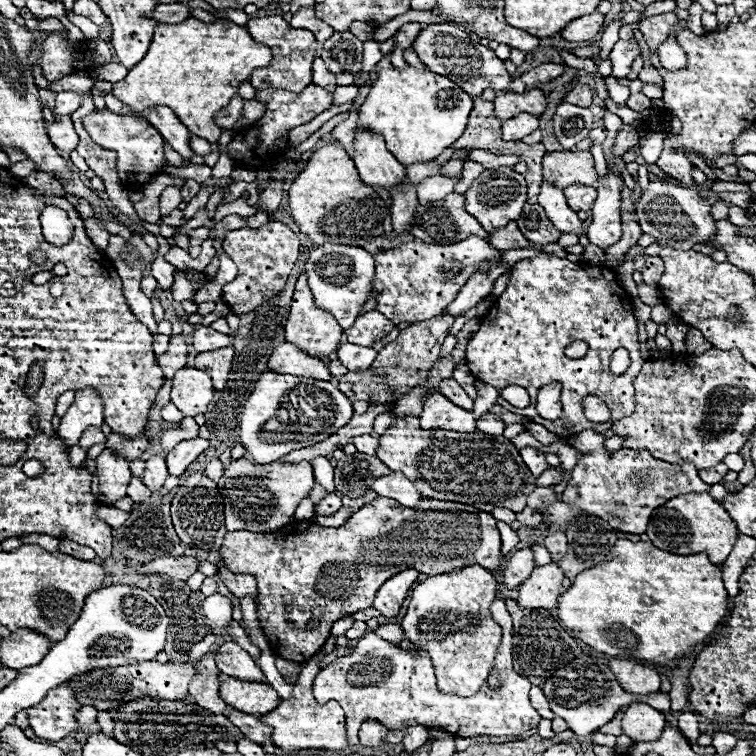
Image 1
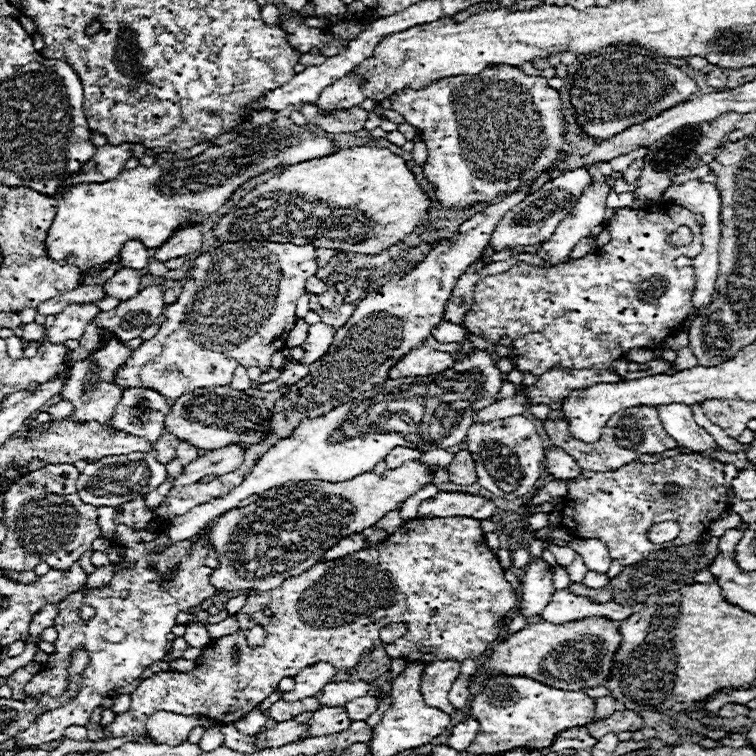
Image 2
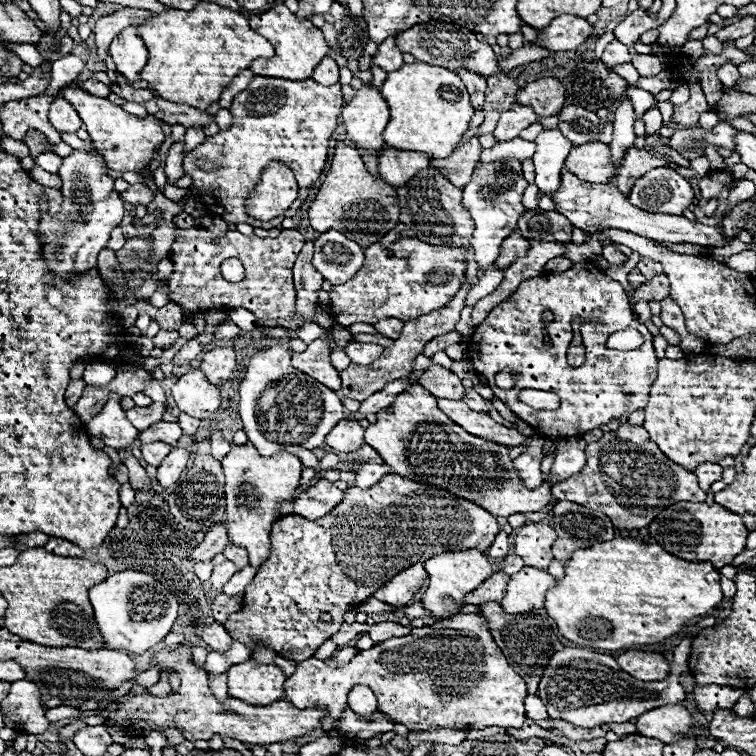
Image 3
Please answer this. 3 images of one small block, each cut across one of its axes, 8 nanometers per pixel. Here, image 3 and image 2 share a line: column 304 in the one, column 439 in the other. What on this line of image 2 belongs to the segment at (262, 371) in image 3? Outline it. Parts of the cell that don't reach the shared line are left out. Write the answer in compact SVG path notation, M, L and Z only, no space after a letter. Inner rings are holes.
M476 350L472 358L458 356L458 364L454 364L450 372L398 380L388 378L384 384L378 384L362 396L332 408L324 416L302 420L288 438L280 440L262 456L262 460L256 462L238 488L230 490L222 498L214 498L192 508L184 516L178 516L168 528L168 542L176 544L192 540L208 522L214 522L228 510L236 508L240 500L286 482L344 482L372 470L396 446L410 446L426 452L430 448L446 448L446 436L452 436L450 442L458 444L466 440L468 426L472 424L470 412L478 412L486 408L486 404L492 404L500 386L502 372L482 350Z

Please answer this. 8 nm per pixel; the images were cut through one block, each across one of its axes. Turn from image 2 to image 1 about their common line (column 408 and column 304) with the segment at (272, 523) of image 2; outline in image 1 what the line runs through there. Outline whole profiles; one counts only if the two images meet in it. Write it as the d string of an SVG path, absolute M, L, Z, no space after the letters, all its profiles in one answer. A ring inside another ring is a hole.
M238 458L230 462L230 466L224 470L224 476L218 480L218 488L224 498L226 528L246 528L250 532L272 532L284 528L294 520L300 500L310 494L312 486L314 476L310 462L254 464L246 458Z

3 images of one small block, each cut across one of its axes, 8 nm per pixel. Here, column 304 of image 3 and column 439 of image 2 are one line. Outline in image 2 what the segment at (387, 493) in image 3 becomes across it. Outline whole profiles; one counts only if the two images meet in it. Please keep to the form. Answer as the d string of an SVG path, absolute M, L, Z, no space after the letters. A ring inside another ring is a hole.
M452 516L452 518L416 518L416 520L408 520L408 522L402 524L400 530L396 530L394 534L390 534L388 540L384 540L384 542L372 546L372 548L364 548L364 550L360 550L360 552L346 554L346 556L336 558L336 560L330 560L330 562L320 562L320 564L316 564L314 568L306 570L304 574L294 576L294 578L290 578L290 580L284 580L282 586L278 586L278 588L274 588L274 590L270 590L270 592L250 592L248 598L246 598L246 604L244 604L242 610L236 614L236 616L238 616L240 628L238 628L234 634L216 638L216 640L212 640L208 646L204 646L202 654L196 658L194 670L184 672L184 674L180 674L180 672L158 672L158 674L146 678L146 680L132 692L132 704L130 704L130 708L128 708L126 712L122 712L122 714L116 714L116 720L114 720L112 724L104 726L104 734L106 734L106 736L146 736L146 720L148 720L154 712L160 712L160 710L164 710L164 712L174 712L174 714L178 712L178 714L182 714L182 716L206 716L206 718L210 718L210 720L214 720L214 722L218 722L218 724L232 724L232 722L240 720L244 714L248 714L252 708L256 708L264 698L268 698L268 696L278 688L278 684L280 684L282 678L288 678L288 676L292 678L292 676L296 676L302 668L312 666L312 664L316 664L316 662L328 662L328 664L332 664L336 670L350 670L350 668L358 666L360 656L362 656L366 650L372 650L372 648L376 648L376 646L382 646L390 658L404 658L404 660L418 660L418 662L434 662L434 660L458 660L458 662L462 662L462 660L466 660L466 658L476 660L482 652L488 650L488 644L494 642L494 640L500 636L500 630L504 628L504 624L498 624L498 620L506 618L508 612L516 606L516 602L518 602L518 600L516 600L516 592L514 592L514 588L510 586L510 582L506 582L504 570L502 570L502 566L498 564L498 558L496 558L496 556L490 552L490 548L486 546L486 540L484 540L484 532L482 532L480 520L476 520L476 518L462 518L462 516ZM264 608L270 608L270 610L274 612L274 616L272 616L272 618L270 618L270 616L264 616L264 614L262 614ZM248 614L254 614L254 620L252 620L252 622L248 620ZM256 618L260 618L262 622L258 622ZM274 618L276 618L276 620L274 620ZM392 622L406 622L406 624L408 624L408 630L406 630L406 634L404 634L402 638L398 638L398 640L394 640L394 642L390 642L390 644L384 644L384 642L380 640L380 630L382 630L386 624L392 624ZM254 624L260 624L260 626L264 628L264 632L266 632L266 642L264 642L262 646L258 646L258 648L252 648L252 646L248 646L248 642L246 642L246 632L248 632ZM232 646L238 646L238 648L240 648L240 660L238 660L238 662L232 660Z

